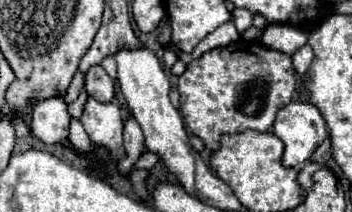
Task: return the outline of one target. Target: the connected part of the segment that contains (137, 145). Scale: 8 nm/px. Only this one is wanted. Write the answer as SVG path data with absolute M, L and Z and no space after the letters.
M128 116L124 122L124 158L118 162L118 172L128 174L142 152L144 152L144 134L134 116Z

